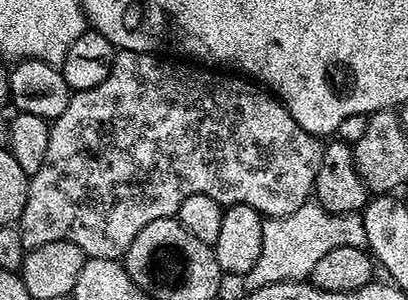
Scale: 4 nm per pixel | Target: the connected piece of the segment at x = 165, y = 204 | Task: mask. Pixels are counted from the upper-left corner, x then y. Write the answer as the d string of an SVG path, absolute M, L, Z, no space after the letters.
M117 50L113 55L107 80L103 80L103 84L95 84L95 88L70 93L67 108L59 117L52 119L47 156L43 156L43 168L39 168L39 172L32 174L29 179L27 204L19 219L23 244L26 248L32 248L47 242L75 240L77 247L90 258L120 259L131 248L131 240L135 240L135 236L139 236L139 232L143 232L143 228L147 228L151 220L174 217L179 204L183 204L187 196L196 194L211 196L211 200L221 203L222 207L247 204L258 210L262 216L282 218L310 201L324 151L325 146L318 135L304 130L282 102L268 89L259 88L258 83L248 77L234 76L229 72L214 72L185 60L166 60L156 53L140 54L134 50Z

